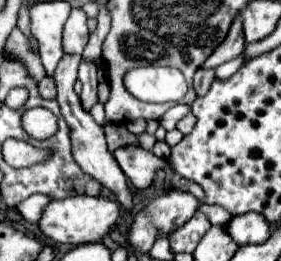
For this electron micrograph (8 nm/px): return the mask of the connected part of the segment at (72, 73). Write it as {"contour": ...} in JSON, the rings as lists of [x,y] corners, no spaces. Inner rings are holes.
{"contour":[[[66,54],[62,56],[62,60],[58,62],[56,66],[56,72],[54,72],[54,80],[56,80],[56,90],[58,90],[58,104],[60,104],[60,110],[70,126],[70,138],[72,138],[72,156],[74,160],[78,162],[78,166],[90,174],[94,180],[98,180],[104,188],[108,188],[116,202],[122,204],[124,210],[132,210],[134,202],[132,202],[132,192],[130,192],[130,186],[126,182],[126,176],[124,172],[120,170],[116,158],[112,156],[112,152],[108,152],[106,148],[106,140],[104,140],[104,128],[100,124],[94,122],[94,118],[82,108],[80,100],[78,100],[78,94],[74,92],[74,82],[78,80],[78,64],[80,64],[80,56],[78,54]]]}

